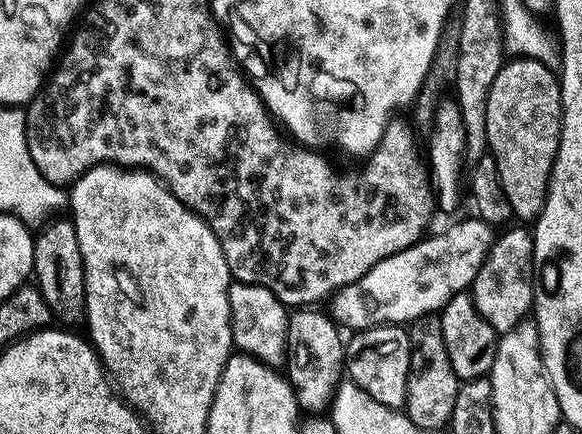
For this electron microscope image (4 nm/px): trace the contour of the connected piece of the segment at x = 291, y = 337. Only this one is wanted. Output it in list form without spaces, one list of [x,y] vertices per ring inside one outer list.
[[[297,309],[289,315],[289,328],[285,338],[287,348],[287,378],[293,387],[298,408],[305,413],[325,413],[332,408],[337,388],[343,382],[345,370],[345,344],[338,324],[321,309]]]

